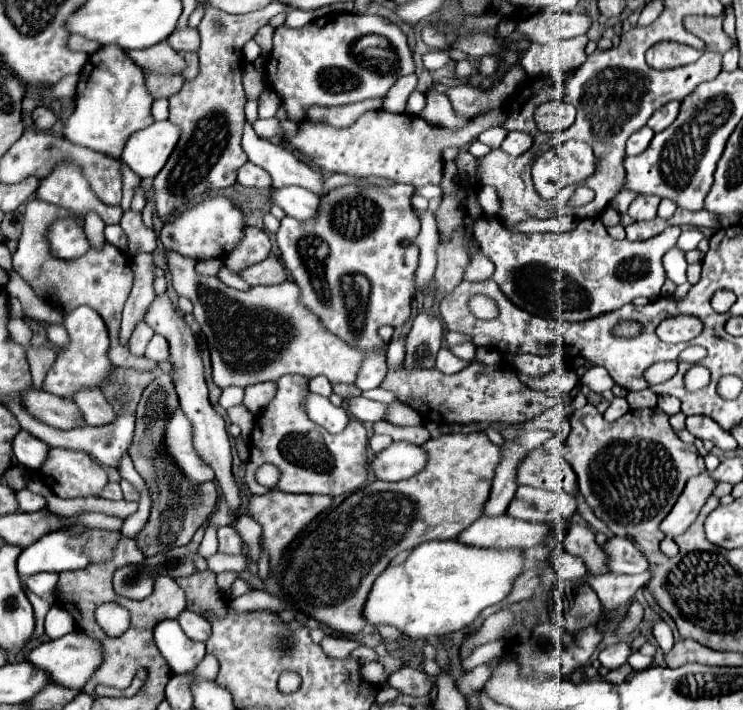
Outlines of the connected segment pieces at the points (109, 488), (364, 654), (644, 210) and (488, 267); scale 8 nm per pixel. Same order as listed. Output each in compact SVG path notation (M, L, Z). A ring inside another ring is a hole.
M109 482L103 492L101 492L101 498L109 498L109 500L121 500L123 494L121 494L121 486L119 482Z
M359 646L353 654L351 654L359 664L365 664L365 662L375 662L377 660L377 654L375 654L375 650L371 650L371 648L367 648L367 646Z
M641 194L641 196L637 196L637 198L631 202L627 214L629 214L633 220L653 220L653 218L657 216L657 206L659 206L659 202L661 202L659 196L645 196L645 194Z
M481 252L471 256L471 264L465 270L465 280L479 282L491 278L491 274L493 274L493 262L489 262Z

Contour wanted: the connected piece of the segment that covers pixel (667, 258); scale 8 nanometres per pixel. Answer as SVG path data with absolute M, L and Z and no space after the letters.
M676 247L665 253L663 256L663 266L665 266L665 272L667 272L667 278L673 280L677 286L679 284L685 284L687 278L685 278L685 270L687 270L687 262L685 262L684 252Z

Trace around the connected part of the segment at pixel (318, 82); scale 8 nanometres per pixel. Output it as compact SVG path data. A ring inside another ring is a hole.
M327 14L317 18L303 28L277 28L273 36L273 52L271 62L277 70L267 70L267 78L275 92L279 92L285 110L295 122L305 118L305 108L317 106L339 106L361 102L367 98L383 98L389 88L397 82L397 78L415 72L413 52L407 46L407 38L397 24L387 18L371 16L371 14ZM363 34L379 34L391 42L391 46L399 52L399 64L389 74L379 74L369 68L363 68L353 58L353 44ZM279 78L279 82L277 82Z

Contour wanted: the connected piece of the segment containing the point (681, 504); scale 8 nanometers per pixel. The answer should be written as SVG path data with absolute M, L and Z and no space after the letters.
M701 472L697 476L691 476L677 504L673 506L669 516L661 522L661 530L665 532L665 536L675 538L681 532L685 532L695 522L699 510L703 508L715 486L717 482L711 478L711 472Z

